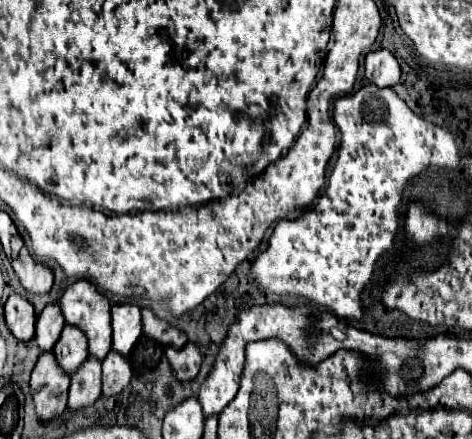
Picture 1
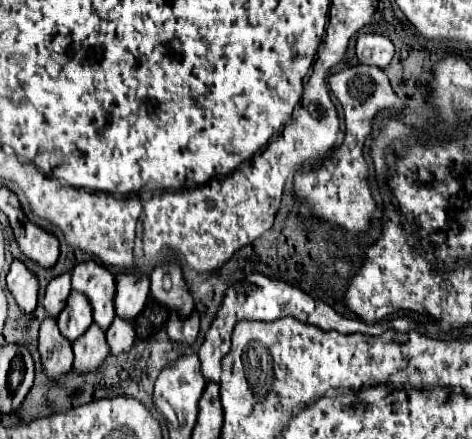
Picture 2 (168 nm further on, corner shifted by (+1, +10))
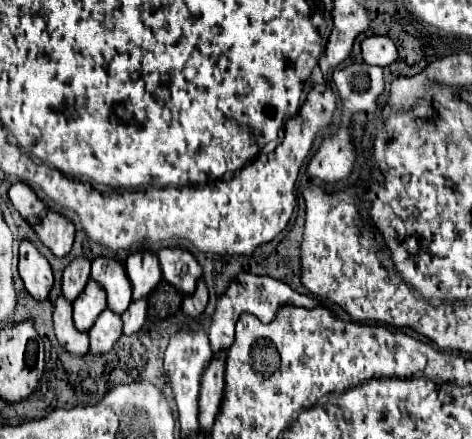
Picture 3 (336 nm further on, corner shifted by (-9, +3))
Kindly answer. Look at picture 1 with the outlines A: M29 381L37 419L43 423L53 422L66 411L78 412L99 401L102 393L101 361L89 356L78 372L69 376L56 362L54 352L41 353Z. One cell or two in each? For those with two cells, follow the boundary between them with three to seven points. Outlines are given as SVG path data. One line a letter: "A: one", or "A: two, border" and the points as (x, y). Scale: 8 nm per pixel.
A: two, border (71, 376), (66, 400), (67, 410)

